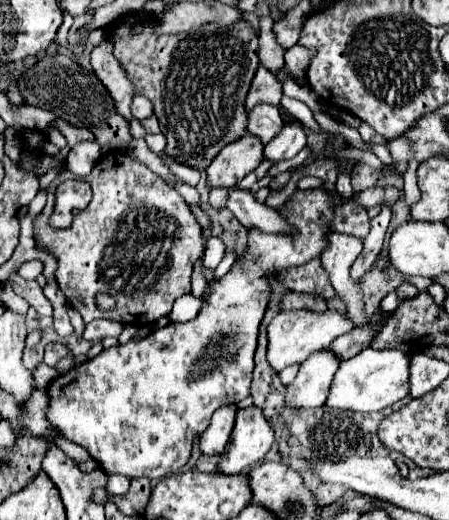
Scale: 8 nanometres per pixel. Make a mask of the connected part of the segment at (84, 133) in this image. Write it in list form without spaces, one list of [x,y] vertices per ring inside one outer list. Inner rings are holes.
[[[54,121],[54,127],[64,133],[64,137],[68,139],[68,145],[70,147],[74,147],[80,141],[94,141],[94,135],[88,129],[80,129],[80,127],[74,127],[74,125],[66,125],[66,121]]]

